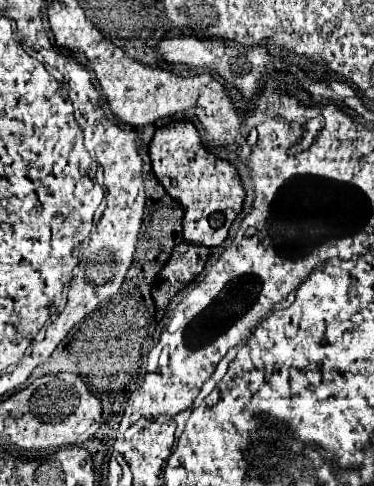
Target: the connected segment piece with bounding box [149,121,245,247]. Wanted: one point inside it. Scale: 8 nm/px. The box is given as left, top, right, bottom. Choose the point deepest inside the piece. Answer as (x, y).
(210, 189)

